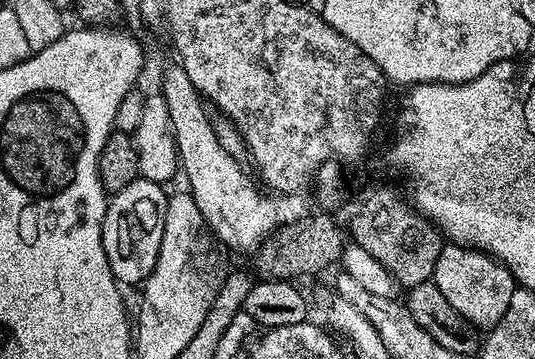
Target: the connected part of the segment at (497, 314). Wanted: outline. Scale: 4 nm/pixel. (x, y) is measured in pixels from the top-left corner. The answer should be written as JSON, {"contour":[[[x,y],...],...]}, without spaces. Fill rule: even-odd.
{"contour":[[[453,242],[443,243],[432,279],[452,310],[478,330],[494,328],[496,322],[504,318],[504,310],[508,310],[508,301],[512,299],[516,287],[513,274],[500,261],[476,248],[465,248]]]}

